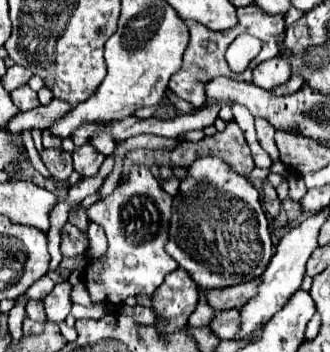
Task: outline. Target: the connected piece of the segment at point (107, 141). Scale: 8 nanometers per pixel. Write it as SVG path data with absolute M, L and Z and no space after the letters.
M97 134L97 136L91 140L91 144L93 144L99 152L103 152L105 156L113 154L113 150L115 150L115 144L111 142L111 138L107 138L107 134Z

